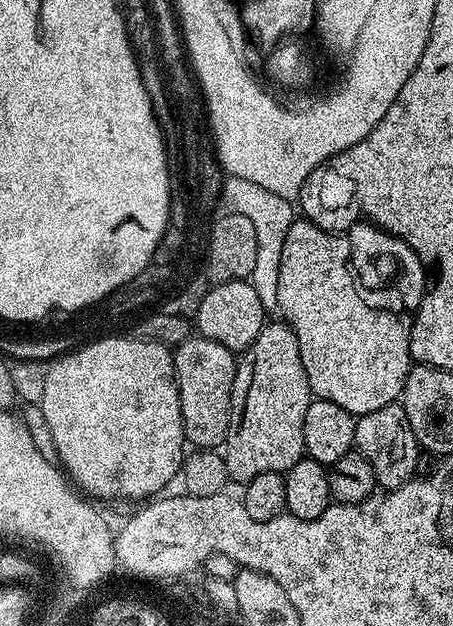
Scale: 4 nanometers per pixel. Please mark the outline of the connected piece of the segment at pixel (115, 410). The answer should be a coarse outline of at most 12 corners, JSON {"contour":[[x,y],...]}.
{"contour":[[66,352],[41,406],[92,498],[162,494],[185,438],[175,358]]}

